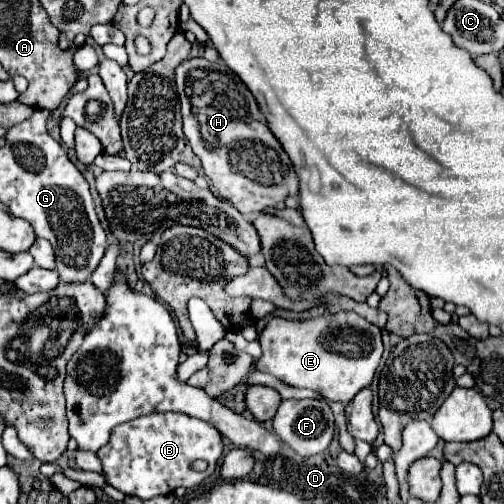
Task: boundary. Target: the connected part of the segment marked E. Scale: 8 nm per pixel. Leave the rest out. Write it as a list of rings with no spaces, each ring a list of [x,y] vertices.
[[[354,311],[322,315],[310,321],[288,321],[274,317],[258,337],[262,357],[256,369],[278,377],[292,387],[306,387],[328,401],[348,403],[360,389],[374,379],[382,357],[380,329]]]

